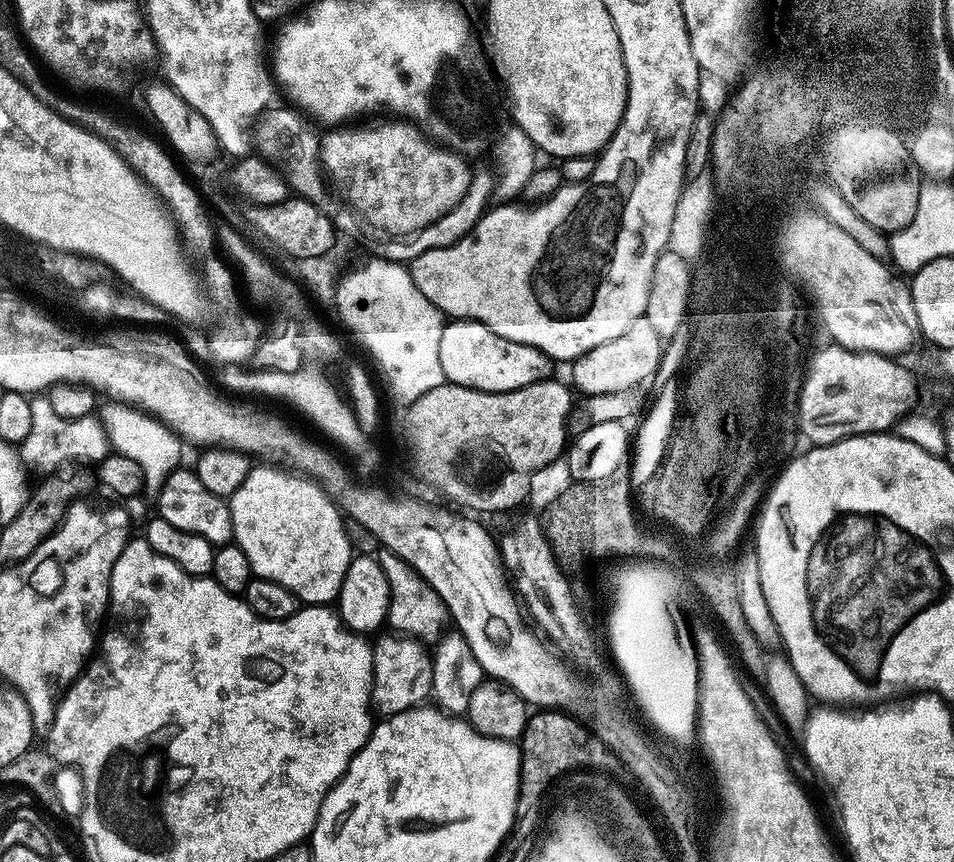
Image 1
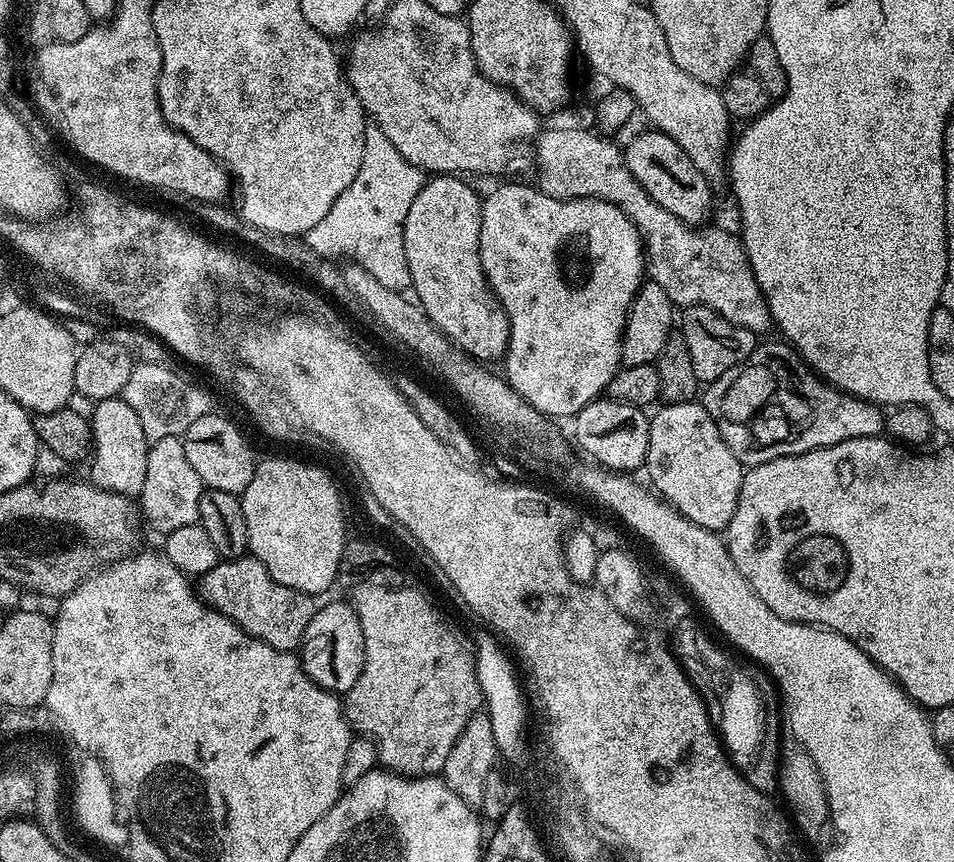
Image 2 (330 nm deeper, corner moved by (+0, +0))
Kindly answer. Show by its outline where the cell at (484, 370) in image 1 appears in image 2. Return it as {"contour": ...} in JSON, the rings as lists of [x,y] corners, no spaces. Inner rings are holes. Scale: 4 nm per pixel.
{"contour":[[[456,174],[433,175],[424,183],[422,190],[418,190],[414,202],[410,202],[410,214],[406,214],[404,219],[404,253],[412,279],[410,288],[416,291],[415,299],[433,326],[448,336],[461,352],[477,362],[500,362],[508,351],[508,315],[493,294],[480,261],[482,196],[464,180],[467,179]]]}

